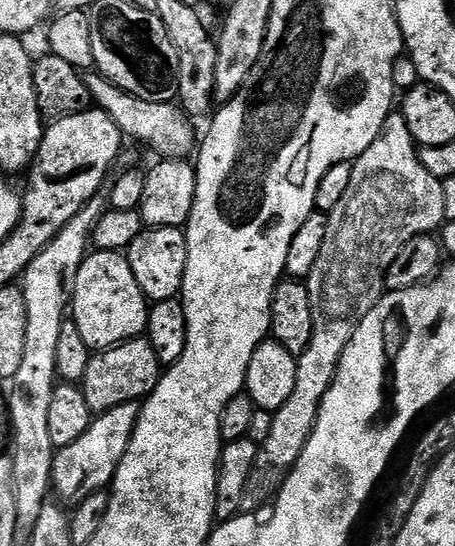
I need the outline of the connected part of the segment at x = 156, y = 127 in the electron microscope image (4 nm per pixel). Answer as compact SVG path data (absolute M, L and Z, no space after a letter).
M100 73L90 74L87 84L90 100L112 117L115 125L119 125L122 136L129 138L130 135L131 138L146 143L161 159L184 159L190 154L189 150L194 150L195 139L193 143L190 116L186 115L176 102L143 101L139 97L128 95Z

